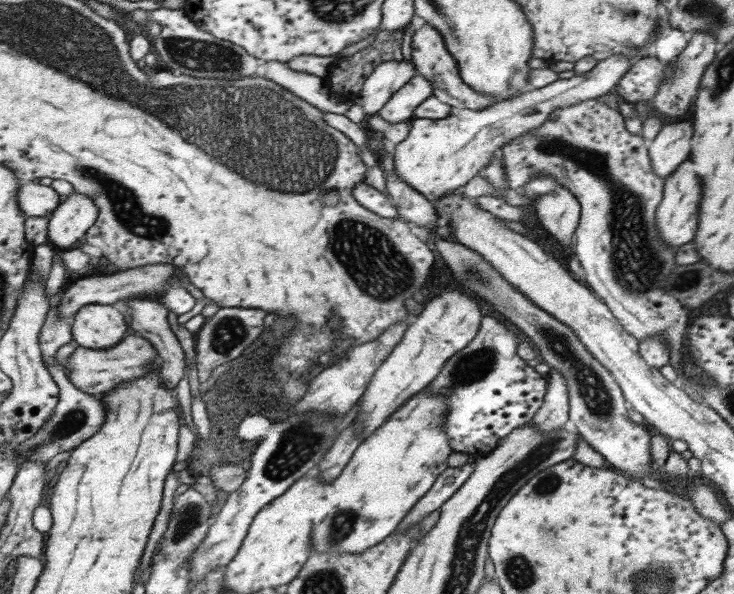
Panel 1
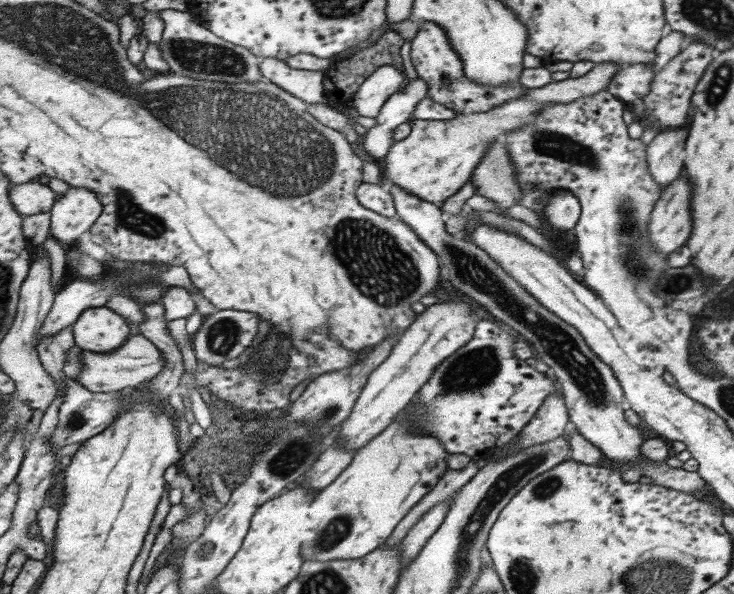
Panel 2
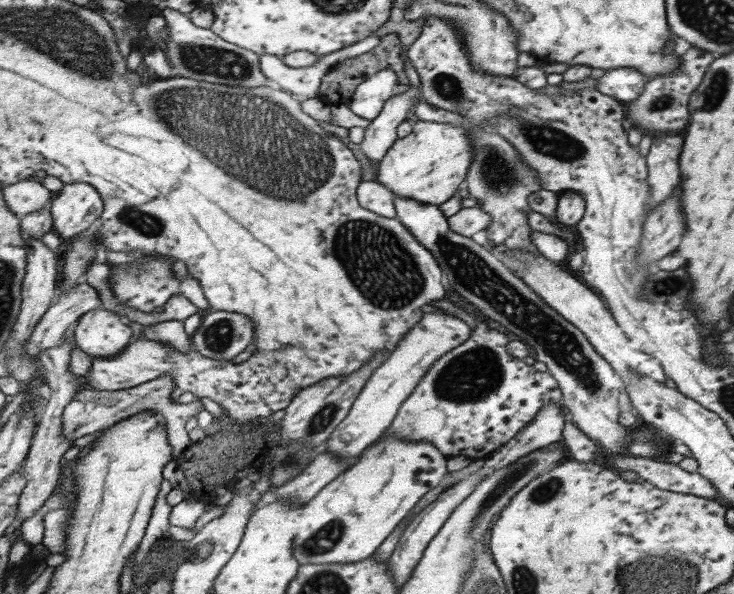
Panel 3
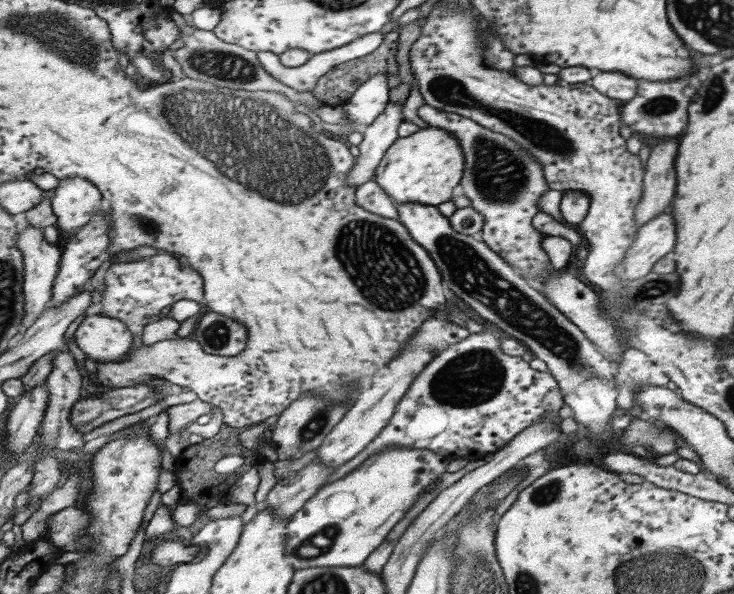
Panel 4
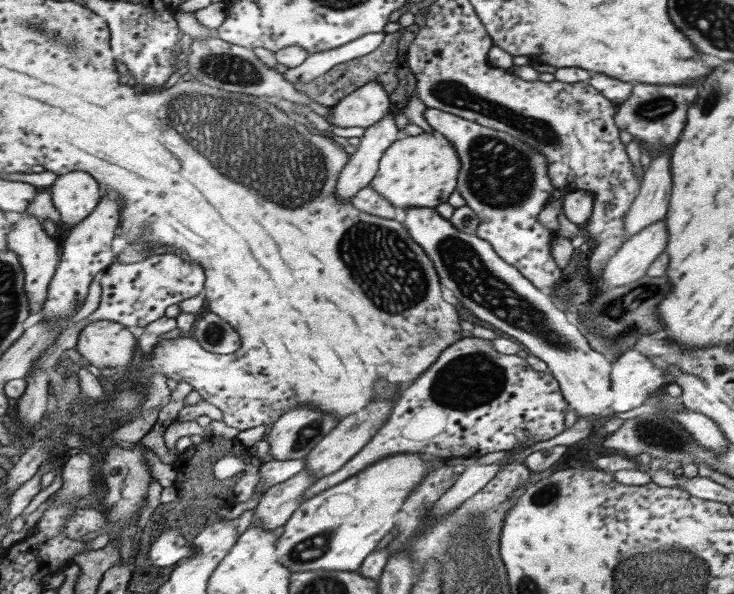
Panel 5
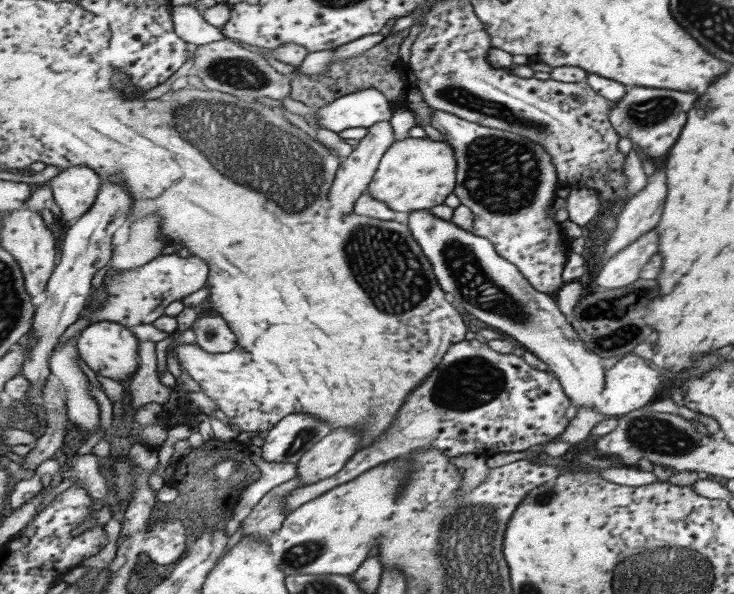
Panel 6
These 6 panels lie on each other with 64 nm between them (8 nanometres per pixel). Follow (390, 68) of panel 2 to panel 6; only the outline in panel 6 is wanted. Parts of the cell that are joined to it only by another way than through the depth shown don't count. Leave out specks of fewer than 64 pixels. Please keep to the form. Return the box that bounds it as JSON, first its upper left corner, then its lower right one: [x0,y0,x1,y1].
[312,88,393,134]

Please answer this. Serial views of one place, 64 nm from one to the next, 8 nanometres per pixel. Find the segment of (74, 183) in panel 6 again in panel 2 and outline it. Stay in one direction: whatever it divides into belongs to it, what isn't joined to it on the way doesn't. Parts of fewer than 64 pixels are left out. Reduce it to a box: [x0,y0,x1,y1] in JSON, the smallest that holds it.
[51,187,103,246]

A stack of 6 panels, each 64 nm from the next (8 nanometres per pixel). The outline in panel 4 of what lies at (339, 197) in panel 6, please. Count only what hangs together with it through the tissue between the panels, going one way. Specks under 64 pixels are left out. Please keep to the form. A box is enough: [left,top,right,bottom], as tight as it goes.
[347,102,404,189]

